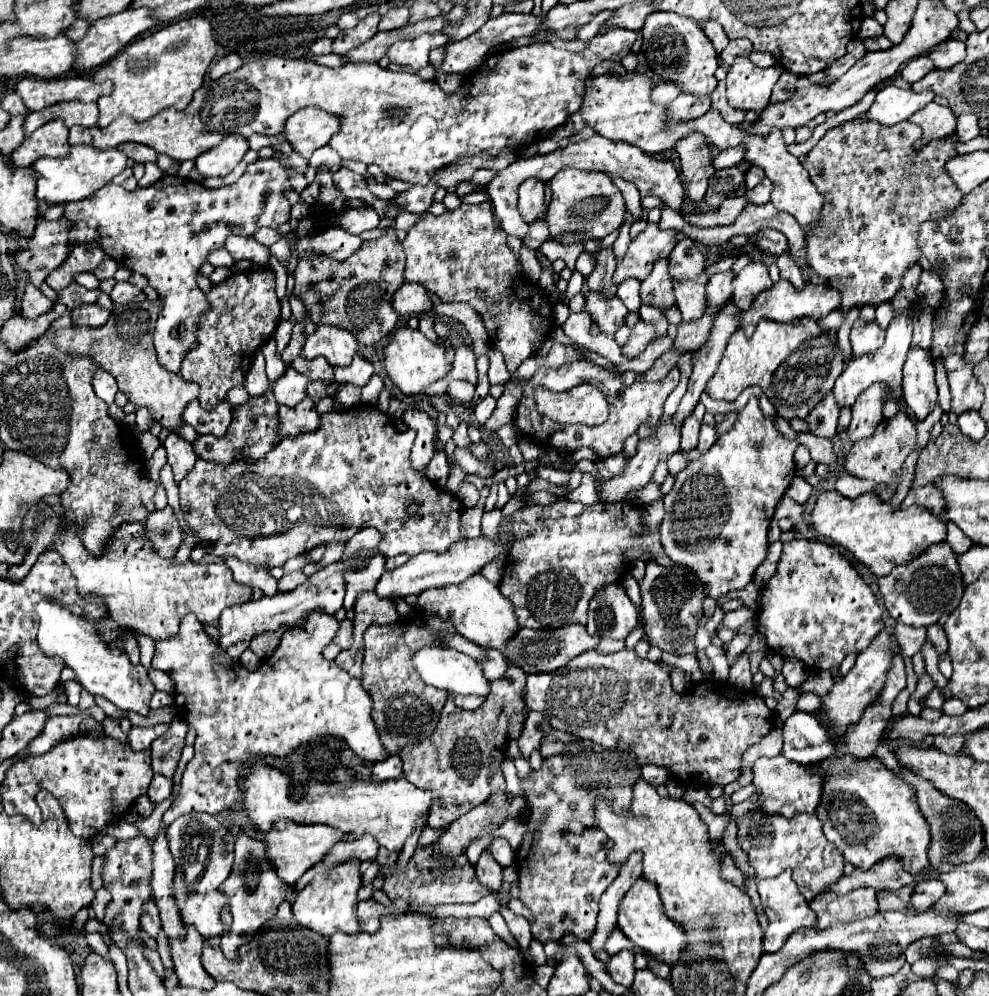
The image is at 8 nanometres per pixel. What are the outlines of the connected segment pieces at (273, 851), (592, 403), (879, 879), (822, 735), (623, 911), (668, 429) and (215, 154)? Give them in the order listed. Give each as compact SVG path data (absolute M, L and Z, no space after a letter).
M276 820L274 830L266 834L266 844L268 844L268 856L272 856L272 864L276 864L278 876L286 880L288 884L294 884L306 870L310 870L336 842L342 840L340 830L330 828L330 826L302 826L290 820Z
M581 383L568 392L558 392L558 404L538 408L538 412L560 424L582 422L598 426L608 418L608 402L596 386Z
M888 856L876 862L870 870L856 870L850 876L842 876L832 888L836 892L852 892L862 886L872 886L876 890L898 890L902 886L914 886L916 876L902 868L902 862L896 856Z
M794 712L784 722L784 748L782 754L798 764L816 764L836 752L826 728L806 712Z
M638 880L628 894L624 896L624 900L620 902L620 916L618 916L618 928L642 950L646 950L646 954L654 960L666 962L666 964L674 964L678 962L682 956L688 954L688 932L682 924L670 920L664 912L664 904L660 900L658 888L652 882L646 880Z
M672 420L660 424L652 440L638 444L638 452L624 466L624 472L608 480L596 482L596 492L602 502L618 502L626 494L642 490L650 480L660 458L668 458L680 448L680 430L672 428Z
M242 136L224 138L212 152L204 152L204 156L196 158L196 170L204 176L226 176L230 174L238 162L248 152L248 140Z

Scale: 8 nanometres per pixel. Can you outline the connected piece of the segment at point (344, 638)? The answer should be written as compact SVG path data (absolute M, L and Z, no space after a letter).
M350 620L340 622L340 628L334 636L334 644L338 644L342 650L348 650L352 646L352 622Z

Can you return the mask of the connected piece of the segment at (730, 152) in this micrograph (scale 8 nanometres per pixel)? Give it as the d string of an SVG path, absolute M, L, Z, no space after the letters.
M744 146L730 147L721 151L713 160L712 165L714 169L721 170L737 166L744 159L745 148Z

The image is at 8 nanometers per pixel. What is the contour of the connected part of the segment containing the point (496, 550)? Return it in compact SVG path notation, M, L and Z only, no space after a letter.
M506 516L506 518L502 518L502 522L498 526L498 538L496 540L480 536L480 538L474 538L474 540L462 540L460 544L454 544L452 552L448 552L448 554L424 552L420 556L412 556L404 566L382 574L382 578L376 584L376 594L382 596L382 598L388 598L388 596L404 598L408 594L418 596L422 590L428 590L428 588L440 588L444 584L460 584L468 576L478 574L484 568L484 564L496 560L504 550L512 548L512 544L516 542L516 534L514 534L512 526L514 526L514 522L510 520L510 516Z

